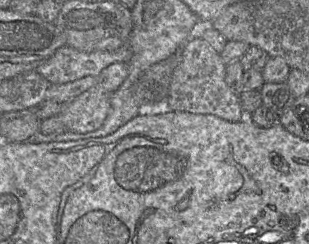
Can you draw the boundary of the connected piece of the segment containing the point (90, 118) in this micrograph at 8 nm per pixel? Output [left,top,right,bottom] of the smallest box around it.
[57,86,111,133]

